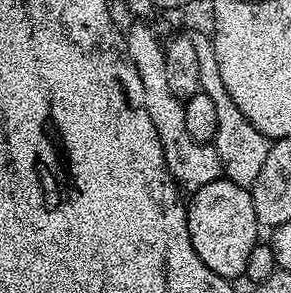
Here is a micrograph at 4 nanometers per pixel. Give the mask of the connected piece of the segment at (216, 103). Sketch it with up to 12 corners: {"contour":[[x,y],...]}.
{"contour":[[191,35],[200,56],[201,93],[216,108],[223,175],[249,189],[270,151],[236,108],[211,35]]}

